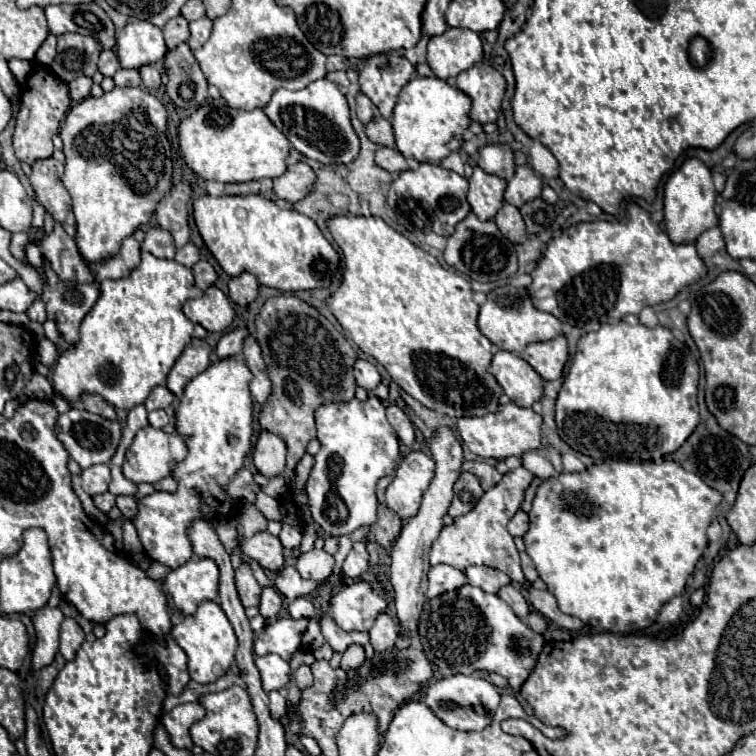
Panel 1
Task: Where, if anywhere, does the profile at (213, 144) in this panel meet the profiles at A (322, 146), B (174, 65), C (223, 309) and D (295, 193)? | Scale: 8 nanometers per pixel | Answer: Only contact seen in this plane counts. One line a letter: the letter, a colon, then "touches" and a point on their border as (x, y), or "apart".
A: touches (277, 127)
B: touches (201, 105)
C: apart
D: touches (282, 174)

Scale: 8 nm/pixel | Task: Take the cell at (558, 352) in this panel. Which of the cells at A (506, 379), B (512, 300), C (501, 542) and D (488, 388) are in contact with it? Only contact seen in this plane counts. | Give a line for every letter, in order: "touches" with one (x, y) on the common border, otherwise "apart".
A: touches (532, 367)
B: touches (541, 341)
C: apart
D: apart

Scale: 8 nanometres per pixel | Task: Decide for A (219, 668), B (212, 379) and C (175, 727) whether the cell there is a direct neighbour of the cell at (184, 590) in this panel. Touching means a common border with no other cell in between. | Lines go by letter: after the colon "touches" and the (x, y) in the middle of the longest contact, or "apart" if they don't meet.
A: touches (198, 606)
B: touches (183, 563)
C: apart

